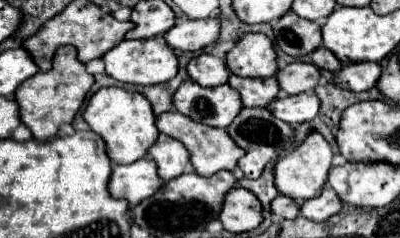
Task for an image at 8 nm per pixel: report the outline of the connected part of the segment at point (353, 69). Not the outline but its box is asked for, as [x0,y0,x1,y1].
[335,63,381,91]

